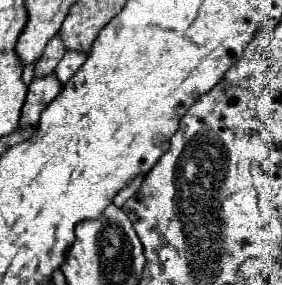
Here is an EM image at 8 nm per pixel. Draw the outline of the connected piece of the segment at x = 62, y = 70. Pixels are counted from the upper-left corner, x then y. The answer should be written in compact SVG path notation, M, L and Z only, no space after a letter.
M66 51L64 59L58 63L56 67L56 75L62 83L66 83L78 69L80 65L86 61L86 53L80 53L80 51Z

